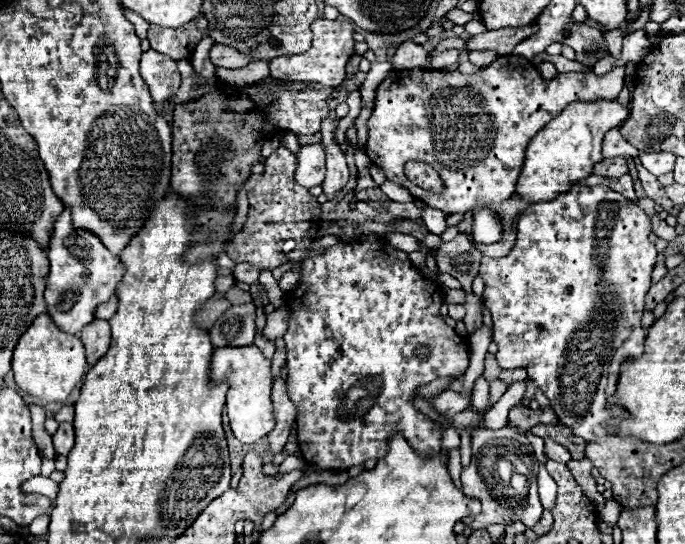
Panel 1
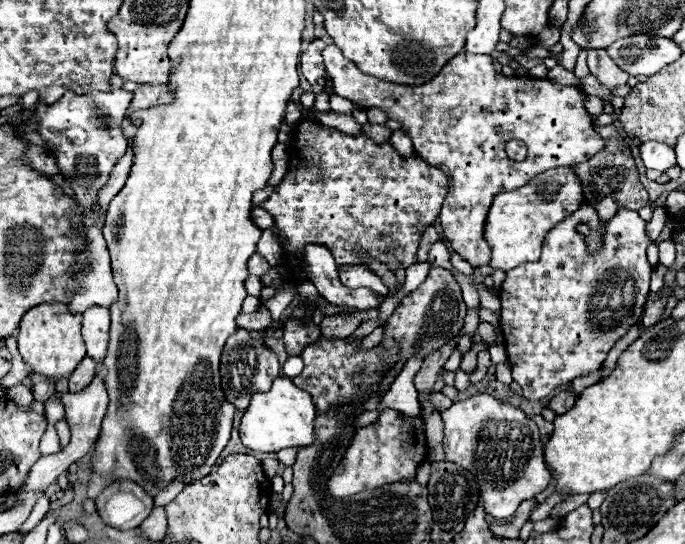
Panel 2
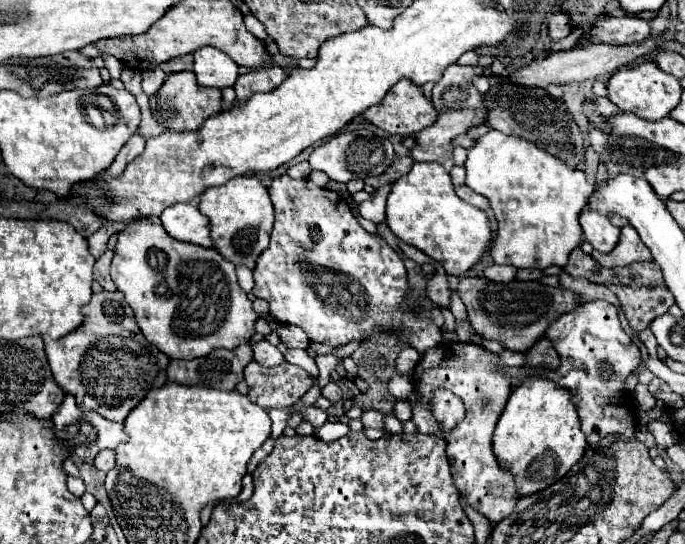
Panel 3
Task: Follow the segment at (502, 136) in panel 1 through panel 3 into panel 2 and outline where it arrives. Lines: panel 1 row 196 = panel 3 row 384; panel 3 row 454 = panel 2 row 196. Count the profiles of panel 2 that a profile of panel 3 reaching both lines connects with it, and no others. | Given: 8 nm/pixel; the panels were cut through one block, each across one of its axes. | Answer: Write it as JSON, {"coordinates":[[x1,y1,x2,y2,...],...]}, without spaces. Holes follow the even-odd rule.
{"coordinates":[[336,44,326,46,322,56,324,56,326,72,332,80,332,88,338,96,344,96,364,108,382,108,384,112,388,112,390,120,398,120,402,128,410,134,414,142,414,152,430,166,442,170,450,178,450,192,440,212,440,224,454,252,458,252,472,266,484,266,490,262,490,246,482,238,482,234,484,234,486,214,496,194,516,190,548,168,574,166,586,162,588,158,592,158,596,152,604,148,602,138,594,132,592,116,584,108,582,90,554,84,550,80,532,78,532,76,510,76,510,78,496,76,490,56,460,52,426,86,396,86,392,82,382,82,376,76,364,74,356,68,354,62,342,56,342,50],[512,138,520,138,528,146,526,160,522,162,508,160,504,152,504,144]]}

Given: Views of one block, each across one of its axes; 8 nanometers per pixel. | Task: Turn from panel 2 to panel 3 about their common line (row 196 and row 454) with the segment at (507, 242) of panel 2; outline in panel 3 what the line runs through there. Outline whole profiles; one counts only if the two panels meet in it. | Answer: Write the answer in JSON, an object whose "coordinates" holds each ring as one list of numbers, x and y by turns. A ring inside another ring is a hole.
{"coordinates":[[530,376,518,388,512,390,506,402,506,408,498,420,498,426,494,430,494,454,496,454,496,460,500,460,500,464,504,466,504,470,514,474,518,496,530,496,530,494,540,492,542,488,552,486,584,456,584,450,586,450,584,434,580,432,580,420,578,420,578,413,575,409,568,390,562,390,554,382,540,378,540,376]]}

